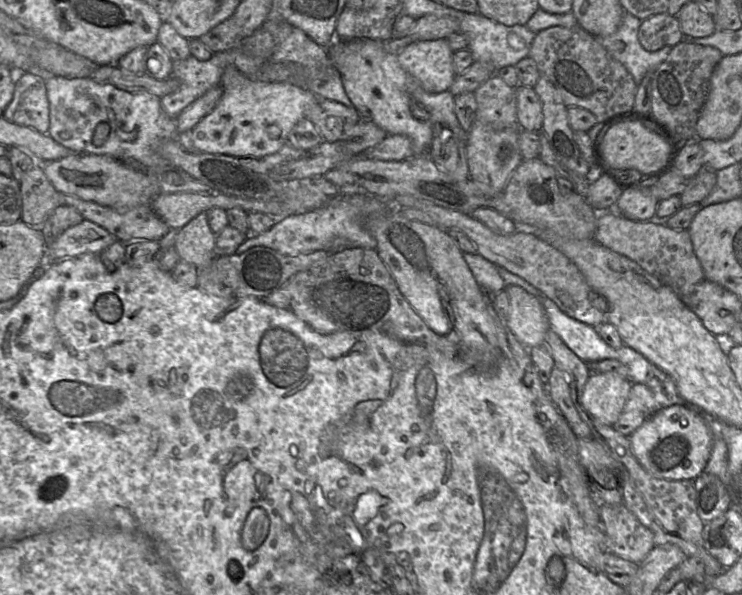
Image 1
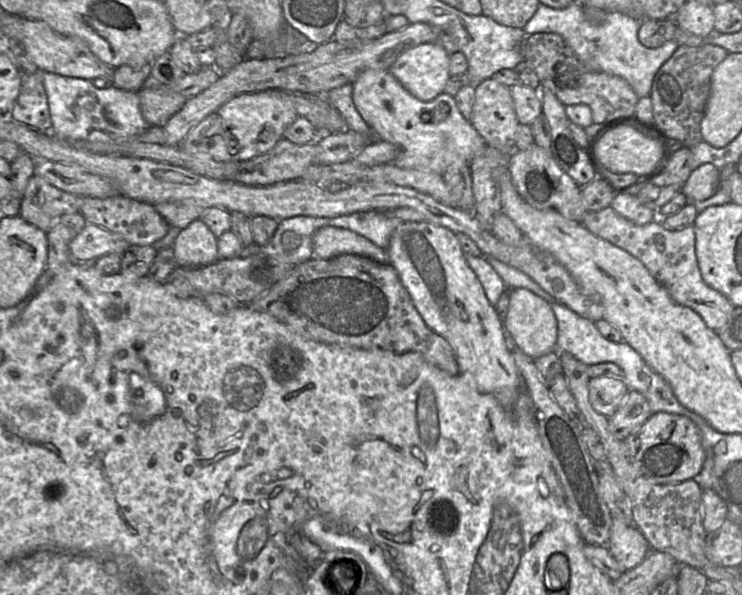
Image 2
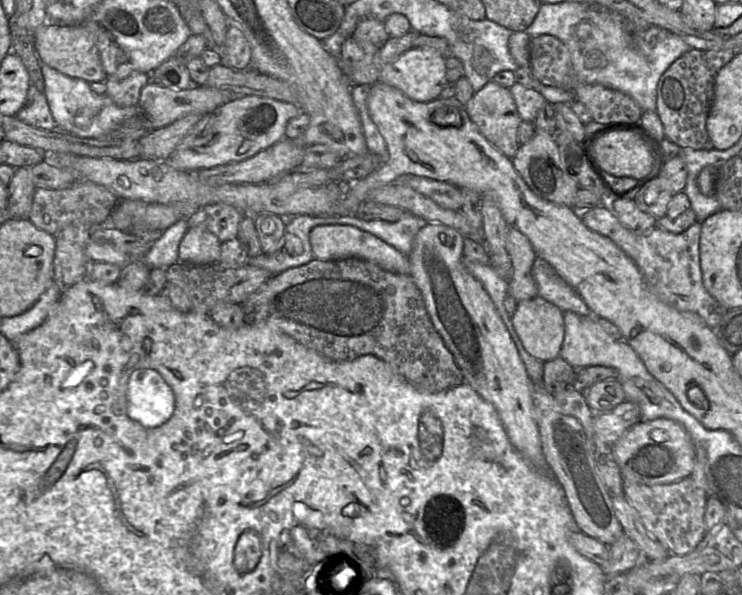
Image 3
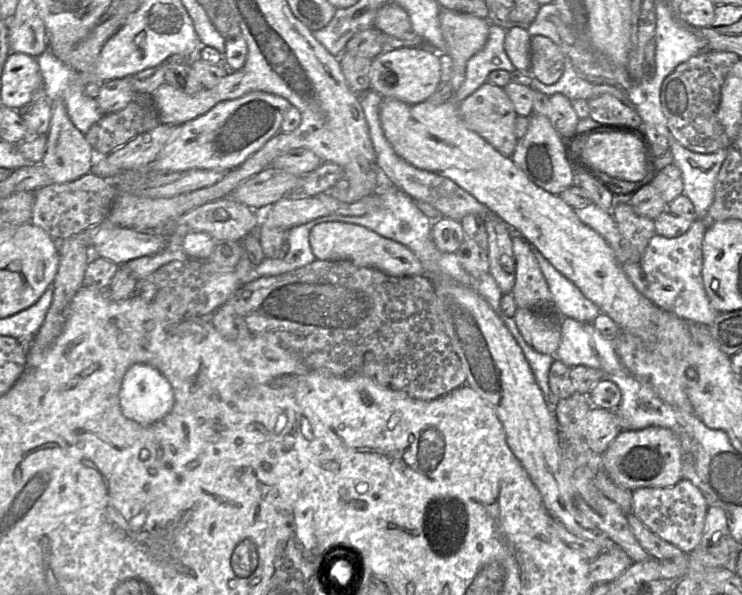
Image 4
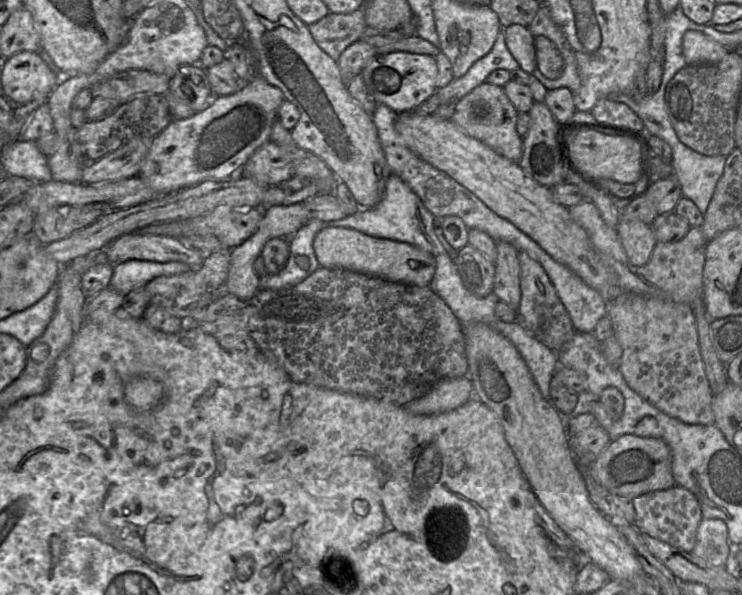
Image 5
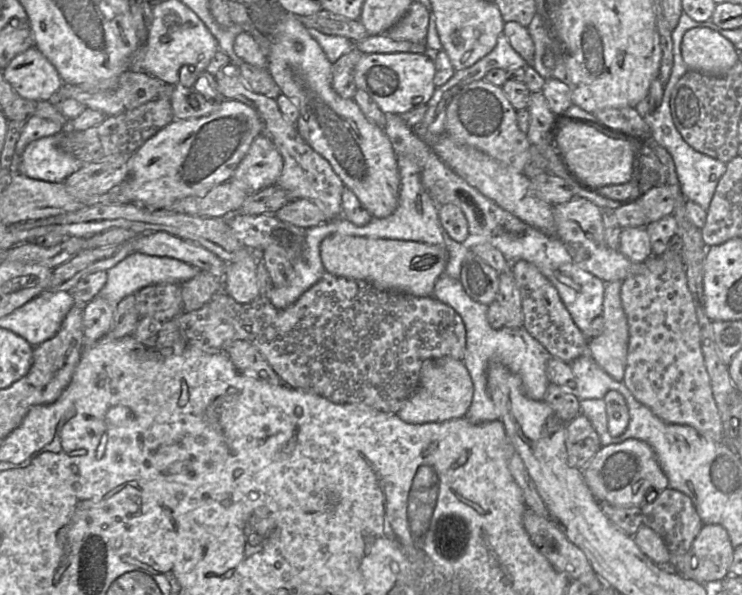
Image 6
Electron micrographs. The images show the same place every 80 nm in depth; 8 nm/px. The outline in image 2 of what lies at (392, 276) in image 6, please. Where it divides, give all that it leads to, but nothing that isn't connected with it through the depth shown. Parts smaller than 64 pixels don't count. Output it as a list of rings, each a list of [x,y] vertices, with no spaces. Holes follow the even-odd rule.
[[[323,227],[312,238],[314,258],[331,259],[344,254],[370,258],[381,264],[389,264],[387,250],[367,238],[347,229]]]

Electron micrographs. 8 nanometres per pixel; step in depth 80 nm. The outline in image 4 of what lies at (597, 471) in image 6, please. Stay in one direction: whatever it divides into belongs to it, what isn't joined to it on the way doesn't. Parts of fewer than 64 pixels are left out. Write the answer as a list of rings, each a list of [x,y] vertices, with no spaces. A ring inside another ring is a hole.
[[[651,426],[641,430],[621,431],[602,454],[610,479],[631,492],[638,488],[672,487],[682,480],[682,447],[670,429]]]

